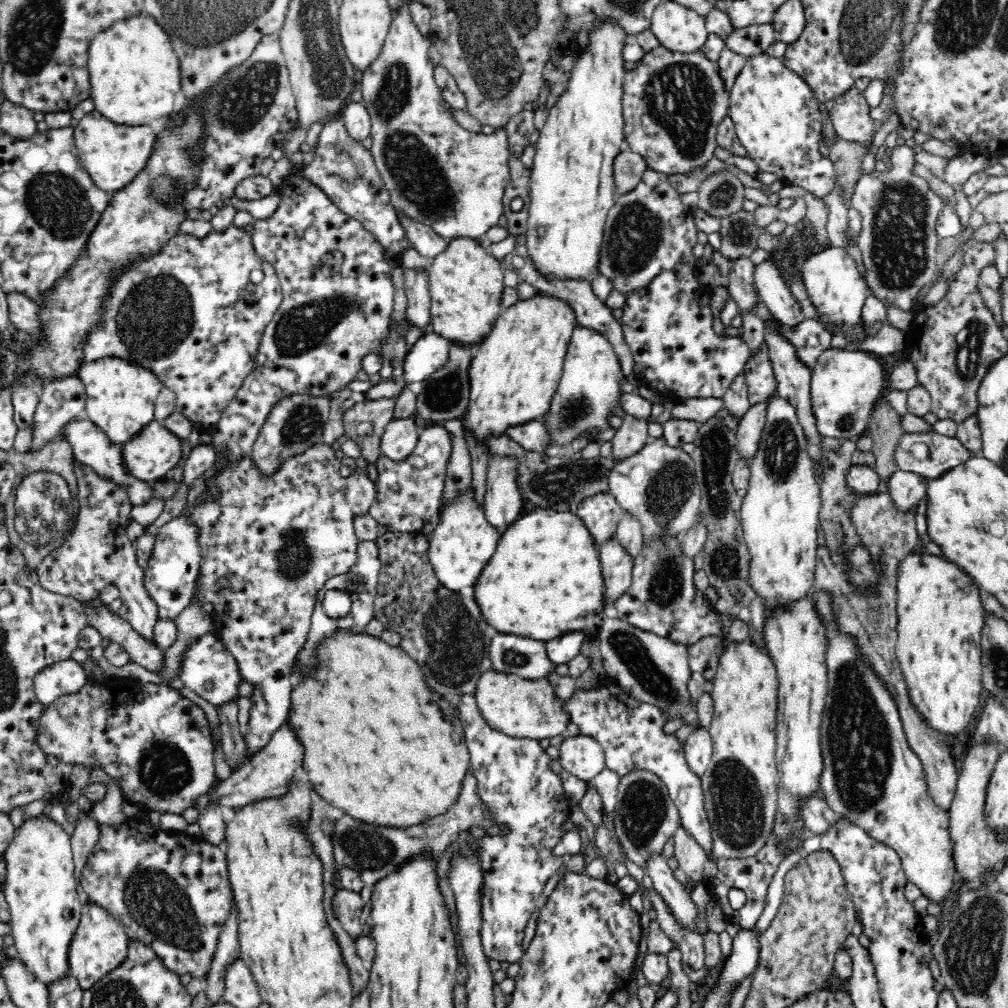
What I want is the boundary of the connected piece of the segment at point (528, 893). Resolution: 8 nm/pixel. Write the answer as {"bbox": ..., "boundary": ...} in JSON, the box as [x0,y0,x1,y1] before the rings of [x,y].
{"bbox":[456,695,588,965],"boundary":[[[464,695],[456,701],[459,718],[462,720],[466,742],[470,751],[471,772],[478,779],[478,794],[486,801],[494,814],[496,824],[507,825],[509,834],[475,838],[470,831],[460,832],[458,846],[464,853],[478,853],[484,868],[484,894],[482,894],[482,948],[488,958],[510,962],[516,965],[524,952],[524,930],[532,918],[536,905],[534,902],[550,877],[556,876],[562,866],[566,870],[584,870],[588,863],[588,853],[564,854],[556,858],[553,846],[564,836],[562,824],[569,819],[570,807],[568,797],[563,791],[563,775],[553,772],[549,754],[540,747],[539,741],[533,738],[516,738],[501,733],[488,725],[474,695]]]}

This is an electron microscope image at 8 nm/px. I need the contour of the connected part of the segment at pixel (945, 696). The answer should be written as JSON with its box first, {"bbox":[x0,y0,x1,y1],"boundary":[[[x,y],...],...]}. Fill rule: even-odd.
{"bbox":[896,554,984,740],"boundary":[[[932,554],[908,556],[897,573],[897,606],[900,622],[897,627],[896,656],[905,678],[910,702],[924,718],[924,722],[940,733],[945,740],[960,738],[974,712],[980,706],[982,696],[982,663],[980,632],[984,626],[984,607],[980,601],[979,588],[960,568],[945,558]]]}

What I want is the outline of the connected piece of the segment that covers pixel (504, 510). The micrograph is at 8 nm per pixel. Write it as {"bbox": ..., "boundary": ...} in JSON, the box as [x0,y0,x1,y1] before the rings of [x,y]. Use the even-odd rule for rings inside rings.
{"bbox":[484,455,523,538],"boundary":[[[492,455],[486,472],[486,495],[484,517],[502,538],[504,530],[520,514],[523,494],[515,482],[516,461],[509,456]]]}

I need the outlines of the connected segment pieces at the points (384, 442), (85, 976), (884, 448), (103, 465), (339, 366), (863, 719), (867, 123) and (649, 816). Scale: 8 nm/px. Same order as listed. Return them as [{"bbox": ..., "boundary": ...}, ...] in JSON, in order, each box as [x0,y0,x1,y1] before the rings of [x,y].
[{"bbox":[381,417,418,460],"boundary":[[[412,417],[394,418],[390,421],[381,436],[381,452],[394,460],[406,458],[417,445],[418,425]]]},{"bbox":[68,901,131,991],"boundary":[[[88,901],[83,905],[80,924],[68,952],[69,976],[78,982],[83,991],[90,989],[106,974],[122,965],[128,956],[131,939],[127,936],[125,927],[105,908]]]},{"bbox":[868,398,906,492],"boundary":[[[882,398],[875,406],[868,428],[869,436],[873,440],[871,450],[876,458],[873,469],[879,474],[880,479],[880,489],[877,492],[888,492],[888,480],[899,469],[896,446],[906,433],[902,429],[902,417],[885,398]]]},{"bbox":[63,416,136,491],"boundary":[[[81,416],[78,419],[72,420],[63,427],[74,455],[78,462],[94,469],[94,472],[104,481],[109,482],[117,489],[128,491],[132,487],[132,480],[136,479],[132,476],[132,471],[128,469],[124,451],[121,446],[112,444],[106,433],[98,426],[90,422],[86,417]]]},{"bbox":[194,167,395,507],"boundary":[[[300,167],[294,174],[287,175],[275,188],[280,196],[280,207],[272,212],[272,216],[254,220],[254,228],[250,231],[256,254],[279,274],[284,300],[264,329],[251,373],[244,378],[236,396],[212,428],[210,445],[216,456],[222,458],[218,466],[222,469],[214,470],[206,478],[205,484],[209,489],[194,500],[198,507],[216,502],[212,489],[217,490],[218,478],[224,474],[224,469],[232,469],[240,458],[251,454],[260,428],[268,420],[272,409],[284,398],[303,394],[310,398],[330,399],[356,378],[362,370],[363,357],[370,352],[381,355],[384,342],[390,338],[395,287],[392,266],[386,260],[382,243],[359,220],[335,208],[332,199],[303,170]]]},{"bbox":[812,590,956,906],"boundary":[[[815,590],[812,592],[816,607],[828,623],[831,645],[828,646],[828,694],[820,725],[820,746],[824,770],[820,773],[819,790],[827,805],[838,815],[852,819],[852,823],[864,827],[872,838],[894,847],[900,855],[907,882],[916,885],[926,900],[944,906],[944,900],[954,890],[956,880],[955,846],[952,843],[949,809],[944,809],[932,797],[928,789],[927,774],[920,757],[912,752],[900,715],[892,697],[882,681],[865,664],[857,653],[853,641],[840,635],[832,621],[829,596]]]},{"bbox":[829,87,879,153],"boundary":[[[856,87],[837,97],[834,108],[829,112],[832,126],[838,138],[858,142],[870,153],[874,135],[879,130],[879,123],[870,116],[870,105]]]},{"bbox":[614,770,679,868],"boundary":[[[636,770],[620,777],[614,806],[614,830],[627,858],[643,868],[645,858],[654,851],[662,851],[679,824],[679,810],[672,801],[664,781],[656,774]]]}]

